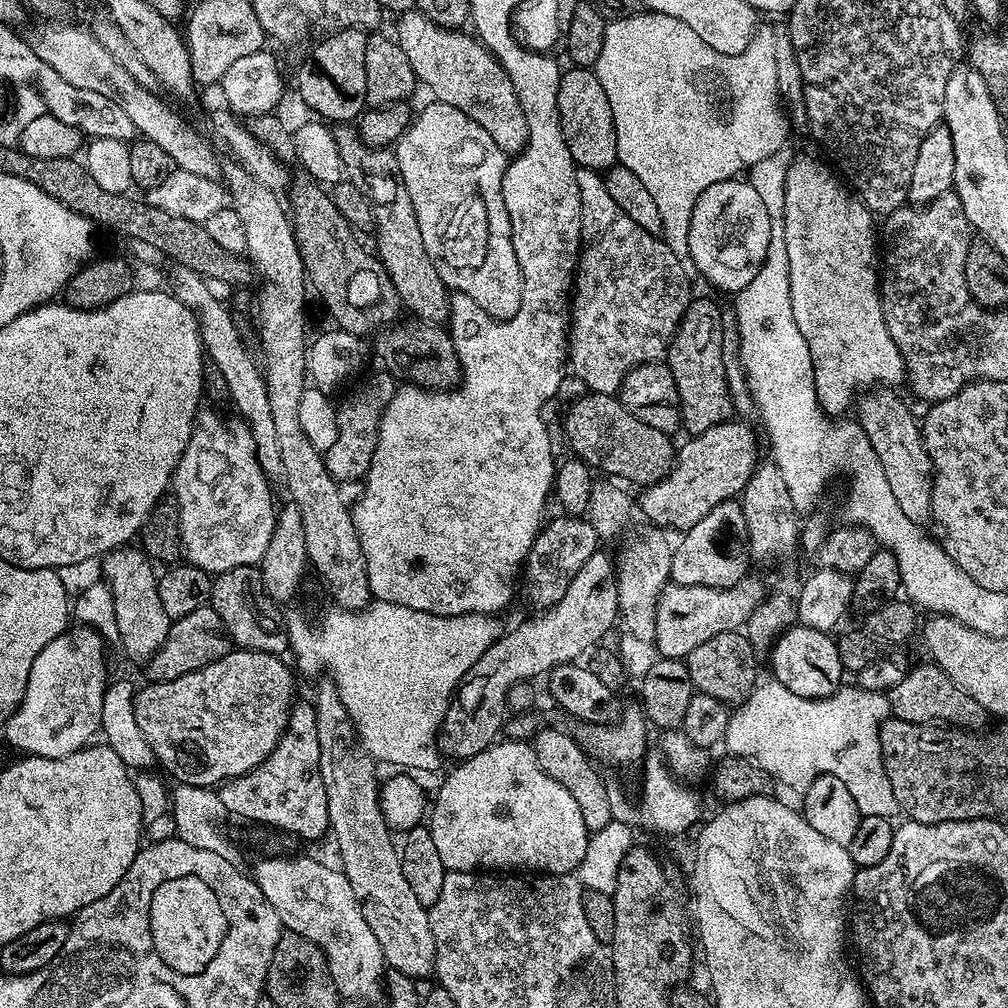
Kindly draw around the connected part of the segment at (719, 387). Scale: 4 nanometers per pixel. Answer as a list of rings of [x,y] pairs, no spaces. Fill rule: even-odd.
[[[693,299],[668,349],[666,363],[678,386],[682,428],[685,433],[693,436],[710,430],[710,426],[718,426],[734,412],[724,365],[725,327],[726,321],[720,317],[720,308],[714,301]]]

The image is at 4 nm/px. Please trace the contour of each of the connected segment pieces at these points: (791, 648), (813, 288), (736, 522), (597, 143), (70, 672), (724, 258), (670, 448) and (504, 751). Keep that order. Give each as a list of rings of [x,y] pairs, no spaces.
[[[799,622],[791,628],[785,628],[770,649],[772,656],[772,672],[775,683],[786,686],[793,694],[811,700],[821,700],[836,693],[841,687],[846,673],[842,666],[842,658],[838,658],[838,646],[829,633],[807,628]]]
[[[796,159],[789,163],[782,231],[790,258],[790,300],[794,306],[794,322],[798,322],[798,330],[802,330],[802,338],[806,338],[812,355],[816,401],[825,413],[836,414],[832,412],[844,412],[851,404],[853,407],[862,389],[899,385],[899,380],[905,379],[906,369],[902,354],[886,326],[880,301],[877,217],[859,195],[853,194],[849,185],[844,185],[839,180],[841,177],[825,164]]]
[[[739,499],[724,500],[702,522],[679,537],[680,545],[675,545],[670,564],[670,580],[682,586],[714,586],[729,588],[749,575],[748,531],[744,506]]]
[[[572,66],[561,73],[558,92],[559,116],[563,136],[571,156],[579,167],[600,172],[611,168],[617,161],[616,127],[613,111],[595,71],[586,66]]]
[[[80,630],[84,632],[76,632],[71,634],[65,634],[54,638],[54,642],[50,642],[42,650],[42,654],[38,654],[38,658],[34,658],[34,666],[30,666],[30,678],[26,682],[26,690],[24,691],[24,697],[22,702],[16,708],[16,713],[4,725],[2,725],[2,732],[4,732],[4,740],[12,748],[17,748],[20,754],[25,757],[41,756],[42,758],[50,758],[51,760],[61,760],[66,758],[70,754],[74,754],[79,748],[87,748],[93,743],[94,737],[92,735],[101,731],[101,722],[103,712],[103,698],[104,692],[107,691],[110,683],[110,676],[108,676],[108,664],[104,661],[104,643],[106,643],[103,635],[97,634],[92,630]]]
[[[744,178],[718,182],[696,203],[694,214],[690,218],[688,254],[691,267],[693,269],[696,267],[714,287],[721,288],[722,291],[729,292],[729,294],[741,292],[746,286],[750,286],[754,274],[758,274],[768,253],[773,231],[774,221],[766,210],[766,202],[762,202],[762,194],[758,194],[758,190],[753,184],[749,184]]]
[[[585,391],[583,395],[569,406],[564,416],[568,444],[579,459],[593,469],[601,468],[604,471],[601,473],[619,478],[629,485],[656,484],[671,470],[678,448],[675,443],[672,445],[673,437],[669,433],[648,426],[642,418],[634,418],[634,414],[630,414],[628,407],[616,396],[590,391]]]
[[[504,738],[469,760],[459,761],[453,768],[456,769],[445,778],[436,796],[436,805],[430,808],[434,846],[438,846],[438,855],[449,872],[523,870],[528,874],[566,876],[579,869],[582,858],[586,858],[588,827],[582,822],[582,814],[570,790],[558,786],[558,782],[538,766],[531,743]]]

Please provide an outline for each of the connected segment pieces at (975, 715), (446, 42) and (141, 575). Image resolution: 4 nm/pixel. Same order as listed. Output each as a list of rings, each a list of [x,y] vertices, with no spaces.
[[[935,662],[927,663],[920,664],[917,668],[909,667],[905,677],[890,689],[887,693],[889,713],[897,720],[915,724],[943,722],[965,730],[983,729],[989,723],[989,713],[978,706],[978,702],[974,702],[974,698],[959,688]]]
[[[409,10],[407,12],[399,13],[398,19],[400,20],[396,24],[396,32],[394,31],[394,39],[400,43],[402,46],[402,50],[406,50],[406,58],[410,58],[410,66],[414,66],[414,74],[416,75],[417,81],[421,85],[424,84],[429,88],[430,91],[433,92],[435,99],[439,101],[441,104],[453,104],[455,108],[458,110],[462,110],[466,113],[467,116],[474,122],[478,122],[478,126],[482,126],[489,134],[494,138],[494,142],[498,142],[498,146],[504,150],[504,152],[508,154],[516,154],[519,153],[520,149],[524,147],[525,144],[528,143],[528,127],[526,126],[526,114],[522,110],[522,106],[520,105],[520,99],[518,98],[518,94],[514,90],[514,82],[510,77],[506,74],[506,70],[498,63],[496,57],[492,55],[491,52],[488,51],[487,48],[484,47],[483,44],[480,43],[479,39],[475,35],[469,34],[467,36],[466,31],[457,30],[455,28],[443,28],[437,25],[434,21],[430,19],[422,11],[419,10]]]
[[[121,546],[103,557],[103,579],[114,598],[116,636],[134,663],[143,665],[166,642],[172,619],[158,598],[158,568],[140,546]]]

